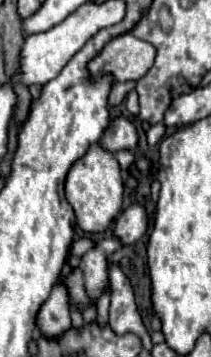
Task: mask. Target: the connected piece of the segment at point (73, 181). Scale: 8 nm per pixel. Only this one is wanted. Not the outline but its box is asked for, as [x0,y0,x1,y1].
[66,142,124,232]

